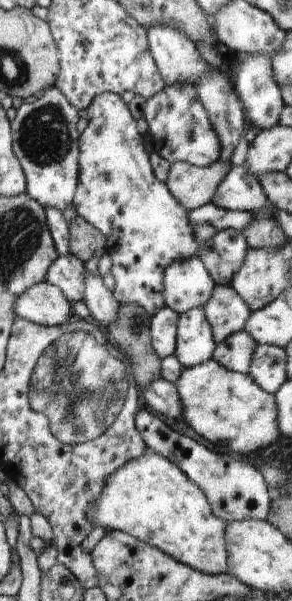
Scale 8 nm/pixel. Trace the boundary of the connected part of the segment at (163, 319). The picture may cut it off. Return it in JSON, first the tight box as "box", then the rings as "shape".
{"box":[151,306,180,360],"shape":[[[167,306],[151,320],[151,339],[155,353],[162,360],[176,353],[176,332],[180,314]]]}

